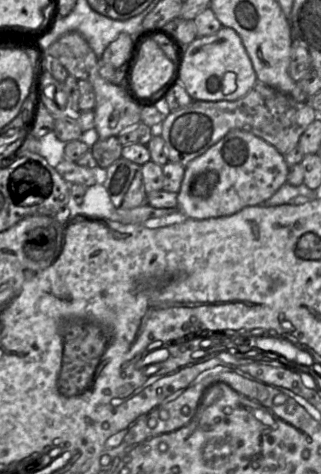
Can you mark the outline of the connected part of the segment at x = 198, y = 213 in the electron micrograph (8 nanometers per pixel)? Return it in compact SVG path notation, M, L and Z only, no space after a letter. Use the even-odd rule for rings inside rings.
M231 130L205 153L185 166L175 210L187 218L198 220L232 215L270 198L287 182L288 169L284 156L272 145L250 132ZM205 171L217 172L218 182L209 196L193 196L190 191L193 179Z

